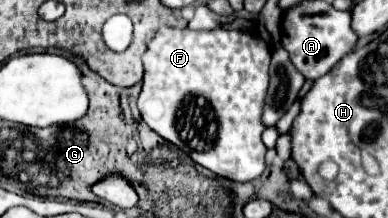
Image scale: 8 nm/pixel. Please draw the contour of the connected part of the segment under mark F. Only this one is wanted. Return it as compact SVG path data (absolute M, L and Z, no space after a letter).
M163 26L149 42L143 54L143 90L139 94L139 112L145 124L171 144L183 144L183 150L201 166L211 172L249 182L265 170L267 146L261 140L265 124L261 122L261 106L269 90L269 62L271 46L259 36L257 28L251 30L191 30Z

